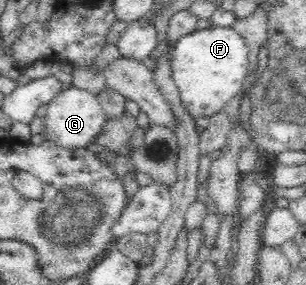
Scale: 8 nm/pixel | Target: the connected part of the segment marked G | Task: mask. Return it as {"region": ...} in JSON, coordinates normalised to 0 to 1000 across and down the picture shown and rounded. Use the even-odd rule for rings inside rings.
{"region":[[[229,298],[199,312],[199,326],[180,333],[154,365],[141,425],[150,446],[147,474],[154,488],[176,495],[199,516],[271,523],[291,502],[304,502],[314,474],[324,474],[324,463],[337,453],[350,411],[337,396],[330,365],[317,354],[314,330]]]}

